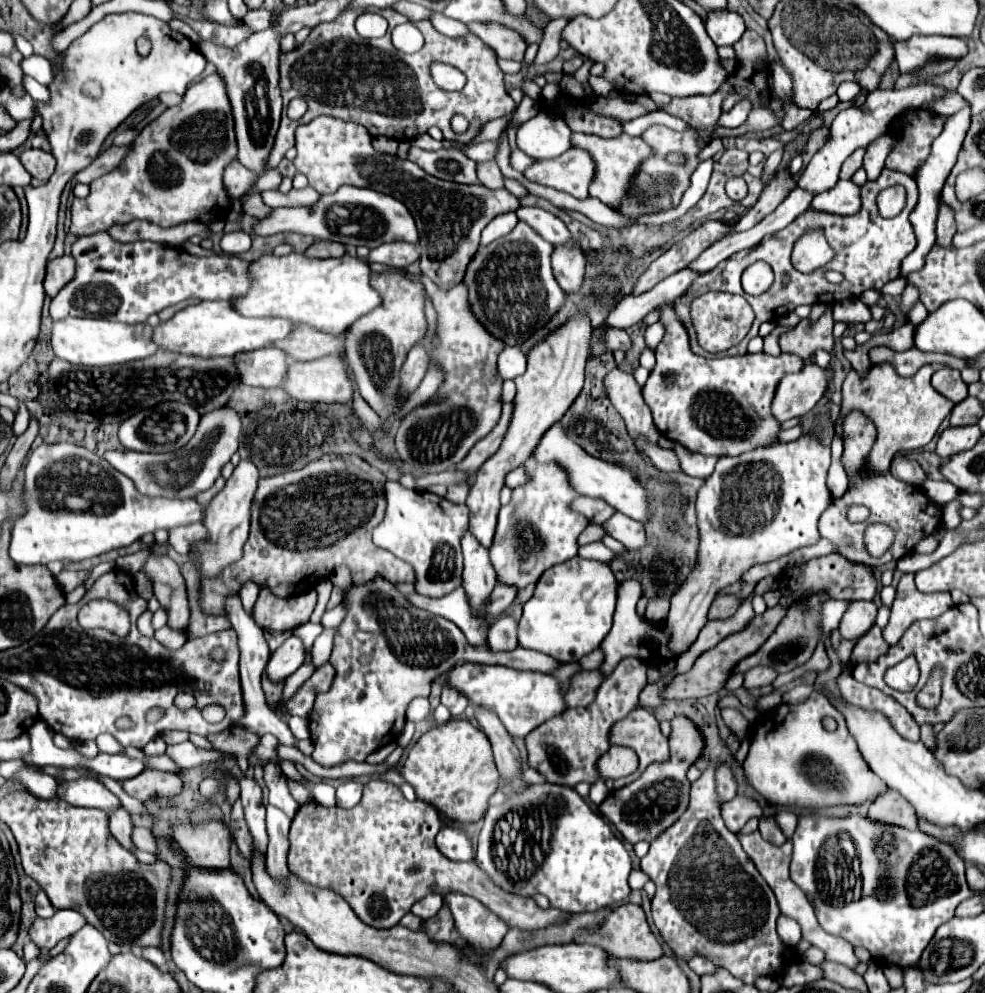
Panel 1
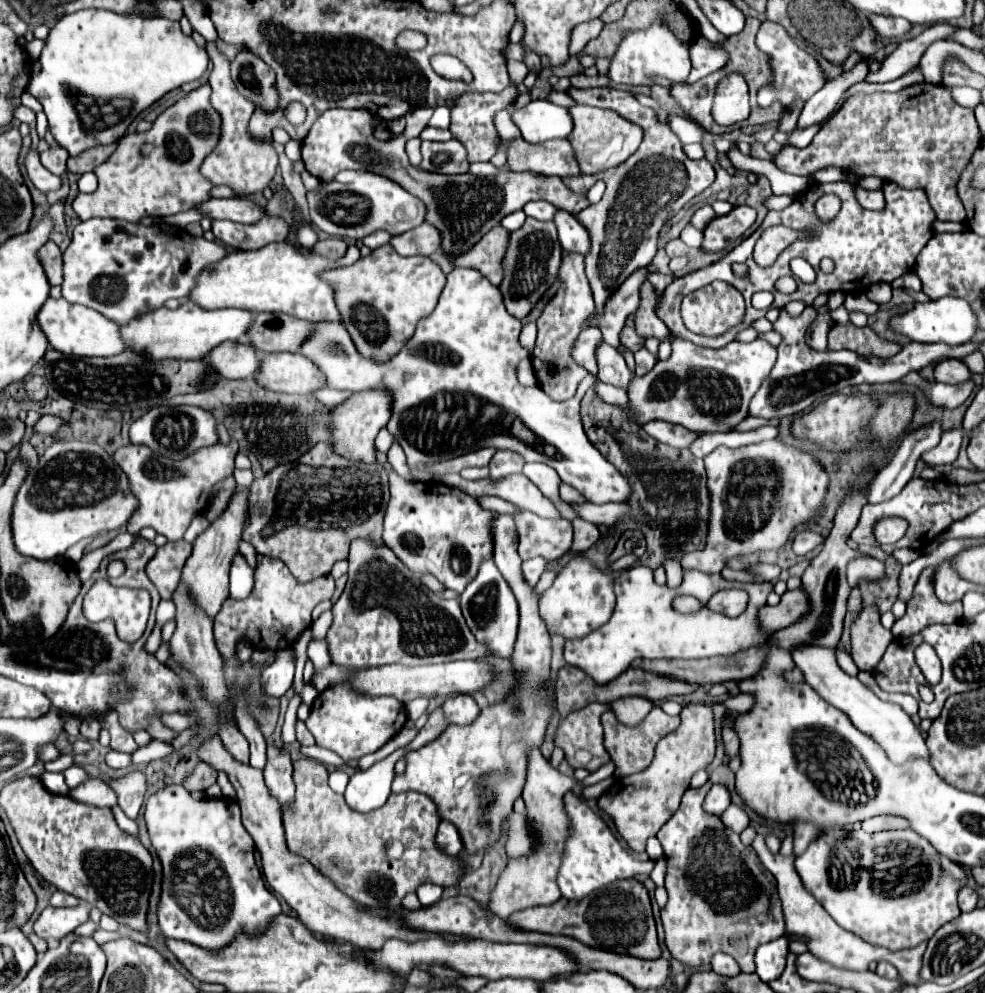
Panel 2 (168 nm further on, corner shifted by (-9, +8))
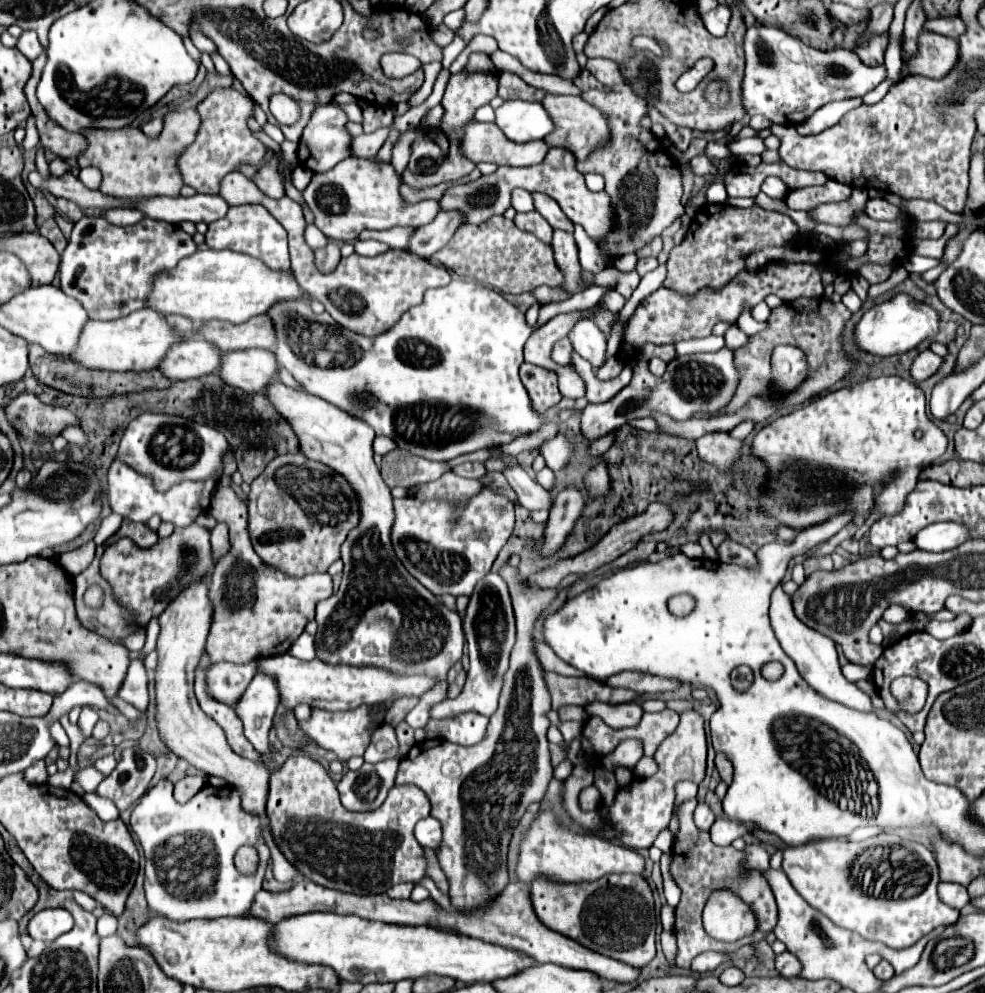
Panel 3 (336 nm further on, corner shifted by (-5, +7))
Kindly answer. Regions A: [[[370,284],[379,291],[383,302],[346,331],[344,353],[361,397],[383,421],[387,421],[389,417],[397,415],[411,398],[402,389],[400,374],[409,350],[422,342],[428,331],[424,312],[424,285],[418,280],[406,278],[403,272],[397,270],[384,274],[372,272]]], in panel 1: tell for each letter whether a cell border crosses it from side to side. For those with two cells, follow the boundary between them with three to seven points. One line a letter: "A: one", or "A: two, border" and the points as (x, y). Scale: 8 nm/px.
A: one

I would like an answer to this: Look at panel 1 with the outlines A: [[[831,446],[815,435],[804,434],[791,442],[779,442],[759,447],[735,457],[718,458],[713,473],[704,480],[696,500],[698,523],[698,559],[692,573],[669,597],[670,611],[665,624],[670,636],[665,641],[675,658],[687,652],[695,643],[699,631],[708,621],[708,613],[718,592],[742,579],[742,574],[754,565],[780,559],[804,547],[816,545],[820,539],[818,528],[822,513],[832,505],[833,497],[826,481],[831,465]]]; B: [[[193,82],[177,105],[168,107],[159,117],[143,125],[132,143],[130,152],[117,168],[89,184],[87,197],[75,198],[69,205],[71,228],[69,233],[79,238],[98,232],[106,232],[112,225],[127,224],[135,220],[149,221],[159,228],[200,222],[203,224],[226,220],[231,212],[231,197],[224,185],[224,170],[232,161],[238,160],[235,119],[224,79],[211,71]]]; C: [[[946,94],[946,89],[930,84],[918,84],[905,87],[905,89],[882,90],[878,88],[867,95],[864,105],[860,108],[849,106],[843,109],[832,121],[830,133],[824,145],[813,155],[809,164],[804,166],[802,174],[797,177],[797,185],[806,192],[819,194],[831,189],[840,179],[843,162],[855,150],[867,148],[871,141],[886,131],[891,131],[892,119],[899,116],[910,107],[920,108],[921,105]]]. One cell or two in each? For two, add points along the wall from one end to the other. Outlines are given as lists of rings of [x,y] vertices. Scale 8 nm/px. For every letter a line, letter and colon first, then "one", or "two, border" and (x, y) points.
A: one
B: one
C: one

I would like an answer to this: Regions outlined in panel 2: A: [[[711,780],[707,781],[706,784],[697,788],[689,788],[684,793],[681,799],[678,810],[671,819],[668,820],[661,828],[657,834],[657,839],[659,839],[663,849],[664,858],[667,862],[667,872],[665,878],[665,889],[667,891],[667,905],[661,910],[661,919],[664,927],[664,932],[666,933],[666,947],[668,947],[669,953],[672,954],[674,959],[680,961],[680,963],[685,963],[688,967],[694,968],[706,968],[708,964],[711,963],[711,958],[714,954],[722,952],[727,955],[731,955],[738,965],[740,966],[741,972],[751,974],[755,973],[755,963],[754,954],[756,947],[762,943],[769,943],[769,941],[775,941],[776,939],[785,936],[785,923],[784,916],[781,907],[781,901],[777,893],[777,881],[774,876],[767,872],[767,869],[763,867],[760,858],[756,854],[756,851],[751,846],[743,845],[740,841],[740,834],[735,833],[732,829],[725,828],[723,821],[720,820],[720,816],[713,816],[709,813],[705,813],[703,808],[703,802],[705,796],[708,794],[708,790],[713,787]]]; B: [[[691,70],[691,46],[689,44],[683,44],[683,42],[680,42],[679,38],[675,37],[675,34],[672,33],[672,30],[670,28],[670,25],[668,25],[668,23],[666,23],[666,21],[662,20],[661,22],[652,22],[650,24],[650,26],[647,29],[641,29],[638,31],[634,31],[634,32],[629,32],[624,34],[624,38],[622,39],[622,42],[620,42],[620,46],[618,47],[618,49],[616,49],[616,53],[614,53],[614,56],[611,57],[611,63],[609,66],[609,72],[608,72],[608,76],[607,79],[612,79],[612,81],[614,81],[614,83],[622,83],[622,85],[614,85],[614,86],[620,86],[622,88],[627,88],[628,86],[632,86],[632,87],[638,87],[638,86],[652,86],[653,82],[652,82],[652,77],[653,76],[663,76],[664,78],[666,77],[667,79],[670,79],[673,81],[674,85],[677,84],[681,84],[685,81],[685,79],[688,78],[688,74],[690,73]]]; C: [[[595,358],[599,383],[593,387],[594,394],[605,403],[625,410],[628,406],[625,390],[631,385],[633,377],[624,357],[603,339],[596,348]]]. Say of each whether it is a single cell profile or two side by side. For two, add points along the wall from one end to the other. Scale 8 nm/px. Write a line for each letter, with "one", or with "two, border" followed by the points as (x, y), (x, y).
A: one
B: one
C: two, border (599, 383), (613, 384), (624, 390)

